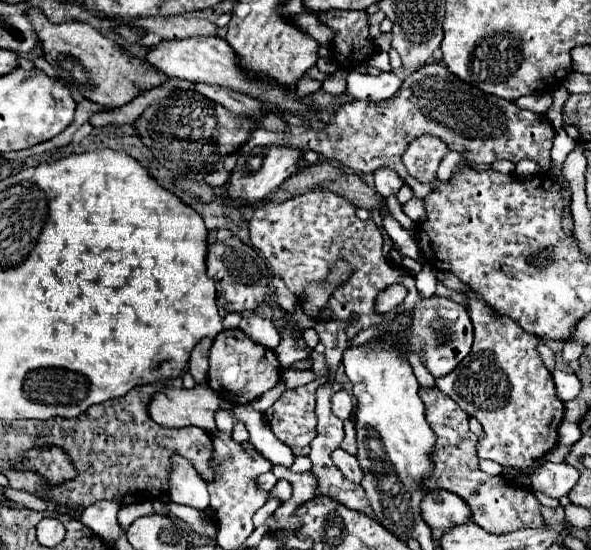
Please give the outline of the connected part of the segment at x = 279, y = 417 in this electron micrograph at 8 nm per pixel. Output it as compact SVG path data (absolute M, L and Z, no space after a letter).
M321 378L283 392L283 396L265 412L265 420L273 434L287 444L295 456L307 456L309 442L313 440L313 434L317 434L315 390L319 384L323 384Z

